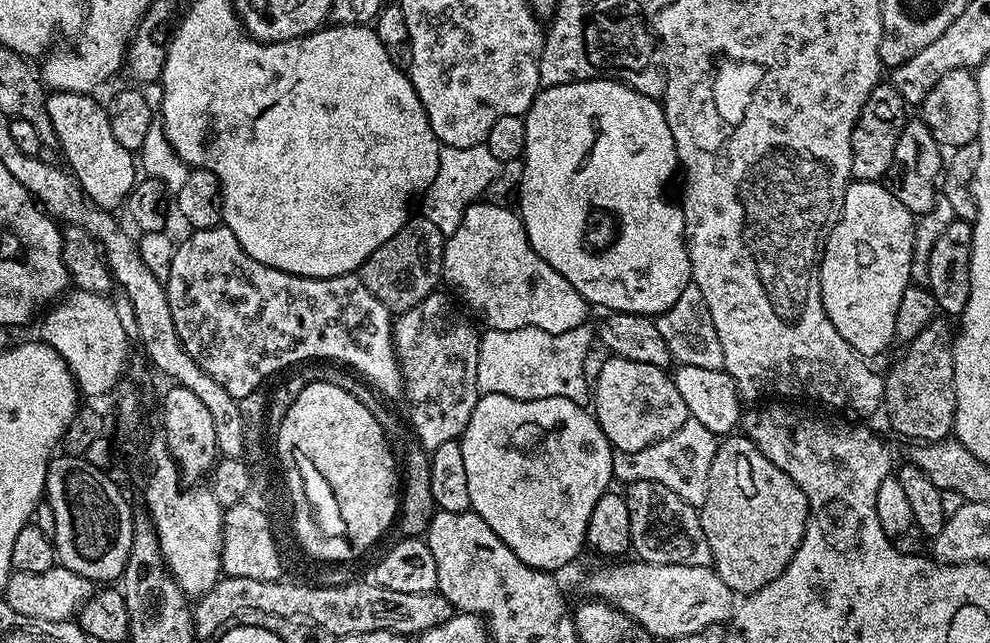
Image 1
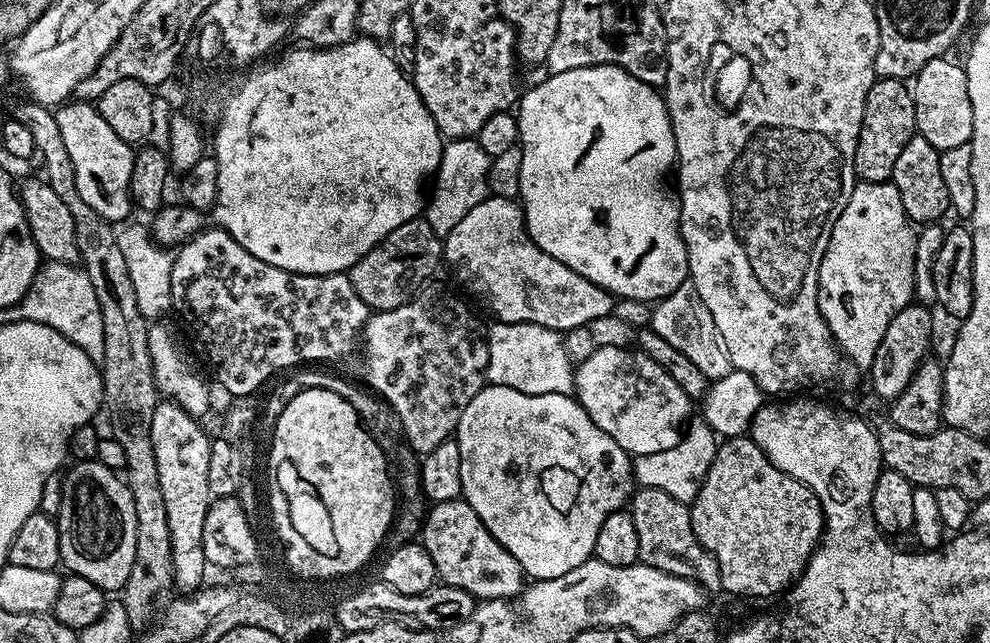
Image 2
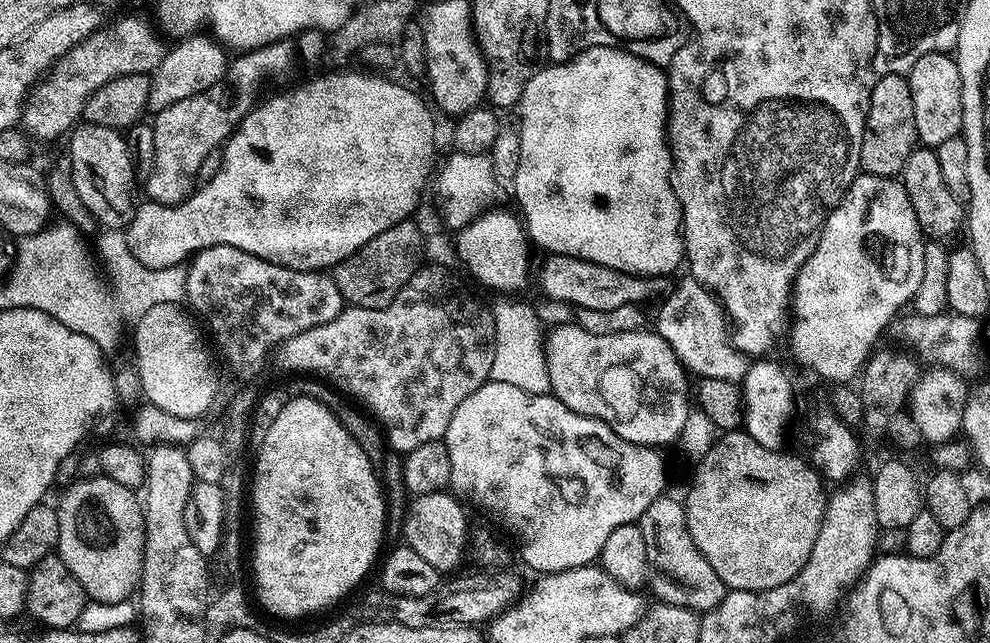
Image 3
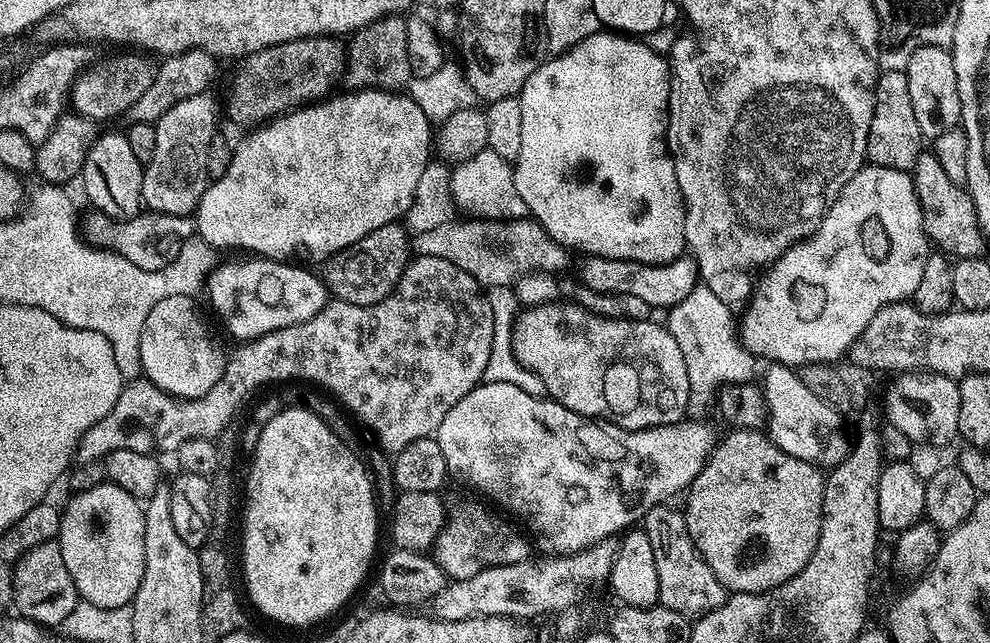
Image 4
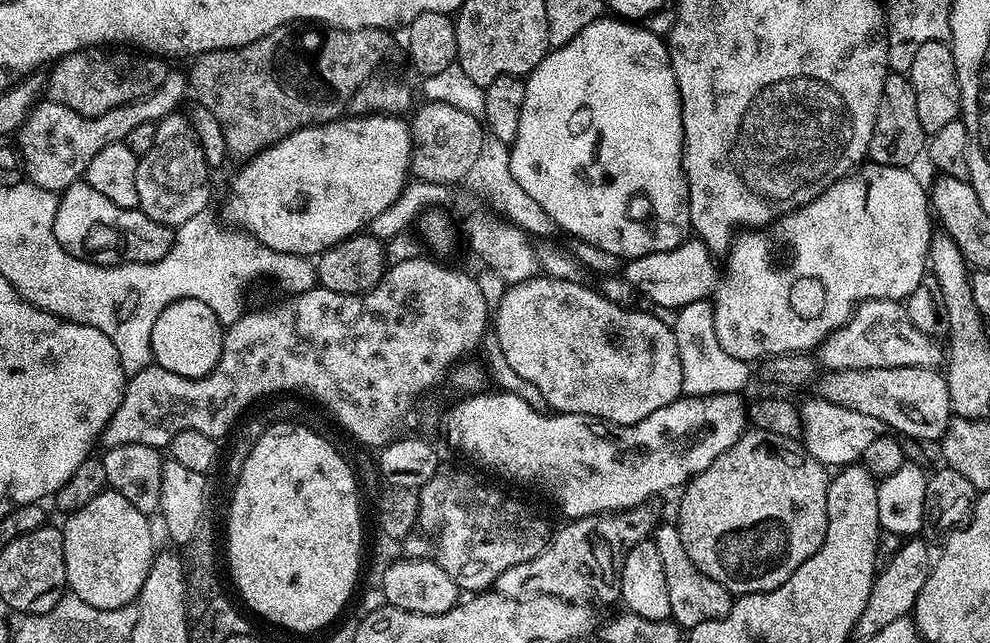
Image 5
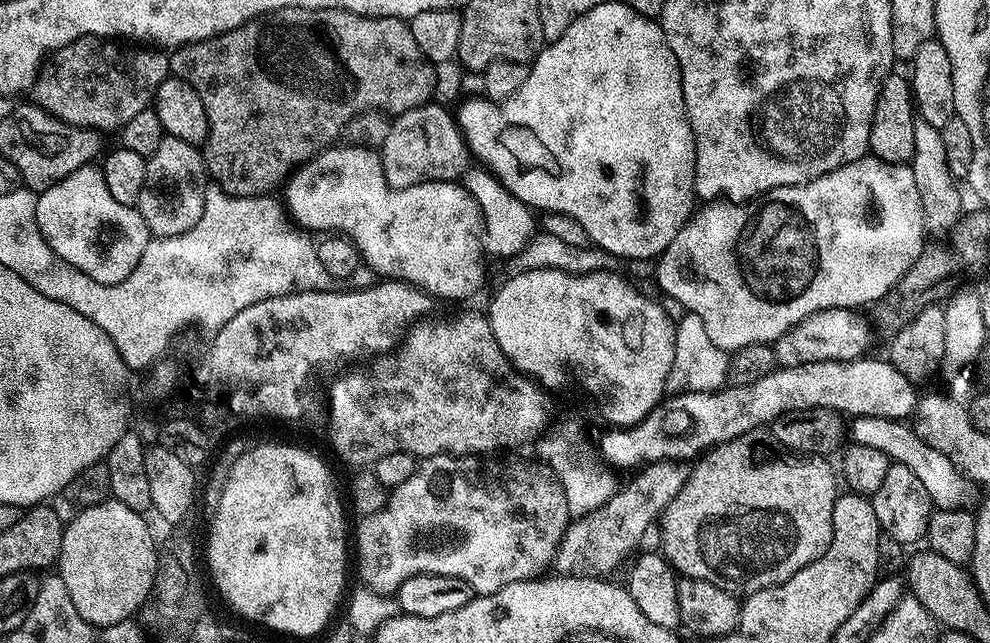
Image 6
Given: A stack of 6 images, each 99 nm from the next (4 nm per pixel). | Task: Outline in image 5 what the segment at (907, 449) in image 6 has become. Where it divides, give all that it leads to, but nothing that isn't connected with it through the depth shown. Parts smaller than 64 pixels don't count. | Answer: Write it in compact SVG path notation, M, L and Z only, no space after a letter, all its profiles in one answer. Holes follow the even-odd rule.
M813 398L804 405L799 405L798 411L799 431L804 432L802 447L805 453L832 470L863 461L866 446L870 446L870 442L886 432L884 424L878 422L878 418L870 418L870 414L858 414L858 410L846 410L846 406L838 406L828 400Z

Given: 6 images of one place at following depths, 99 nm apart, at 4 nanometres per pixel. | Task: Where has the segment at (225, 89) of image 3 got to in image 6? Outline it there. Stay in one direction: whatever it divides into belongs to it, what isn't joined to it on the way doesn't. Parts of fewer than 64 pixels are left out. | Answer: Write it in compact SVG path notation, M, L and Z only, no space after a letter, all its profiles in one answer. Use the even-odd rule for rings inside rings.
M166 134L161 138L161 142L152 156L147 157L147 161L146 182L142 182L142 194L138 194L138 202L135 207L142 214L149 233L153 237L173 236L190 230L190 226L194 226L194 222L198 222L198 218L202 218L204 199L210 187L208 165L204 162L203 151L195 144L182 142L182 138L174 138Z

